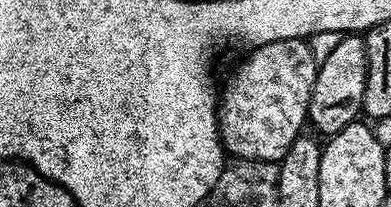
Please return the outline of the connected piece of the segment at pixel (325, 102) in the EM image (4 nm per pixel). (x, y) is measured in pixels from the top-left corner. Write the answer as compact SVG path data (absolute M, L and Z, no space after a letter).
M344 36L332 46L332 51L316 67L314 88L310 92L308 122L324 136L342 132L351 122L361 117L364 105L362 92L366 88L366 48L360 36Z

